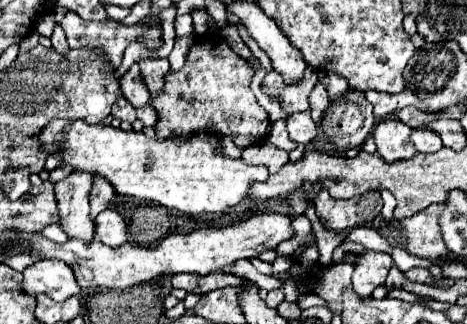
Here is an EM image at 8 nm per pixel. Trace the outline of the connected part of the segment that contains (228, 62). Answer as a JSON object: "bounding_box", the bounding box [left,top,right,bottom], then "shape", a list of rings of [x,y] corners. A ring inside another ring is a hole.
{"bounding_box":[150,35,268,149],"shape":[[[216,35],[198,37],[186,55],[186,63],[178,71],[164,75],[164,87],[158,97],[150,101],[156,109],[156,137],[190,137],[206,125],[216,125],[218,131],[230,137],[238,147],[246,149],[268,135],[268,113],[258,105],[250,89],[252,65],[238,57],[226,41]]]}

